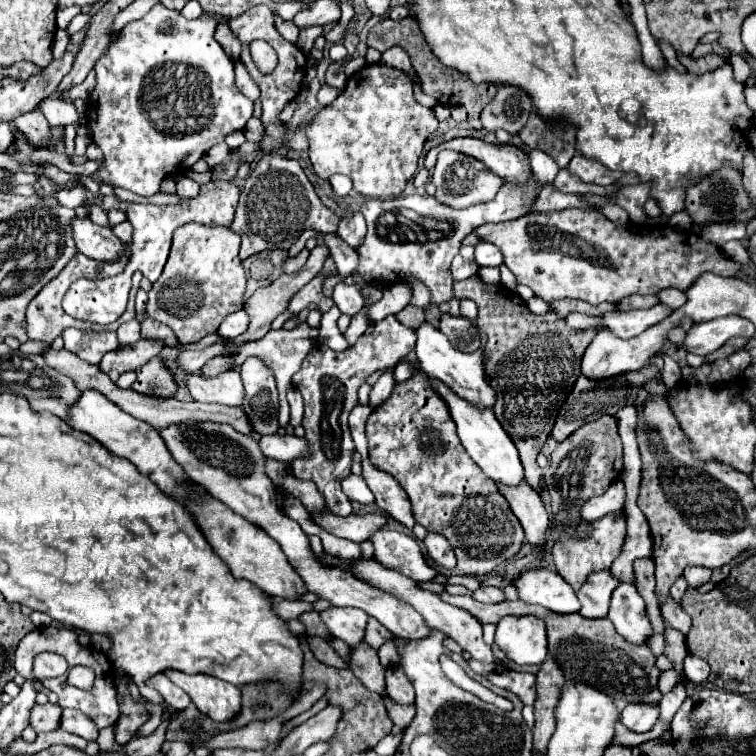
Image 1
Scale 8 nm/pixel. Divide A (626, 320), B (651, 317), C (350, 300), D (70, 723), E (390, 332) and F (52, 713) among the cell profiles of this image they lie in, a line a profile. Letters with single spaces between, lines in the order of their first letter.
A B
C
D
E
F

